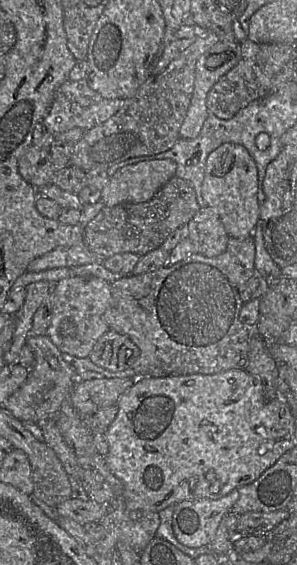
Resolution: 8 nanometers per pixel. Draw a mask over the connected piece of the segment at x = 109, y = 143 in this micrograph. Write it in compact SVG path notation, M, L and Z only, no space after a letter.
M209 31L203 37L173 40L166 45L157 65L137 92L133 96L122 100L119 110L111 118L86 130L83 137L73 145L70 166L76 166L84 171L94 168L108 168L129 158L149 156L171 149L180 137L179 130L190 104L196 61L218 42L217 35Z

